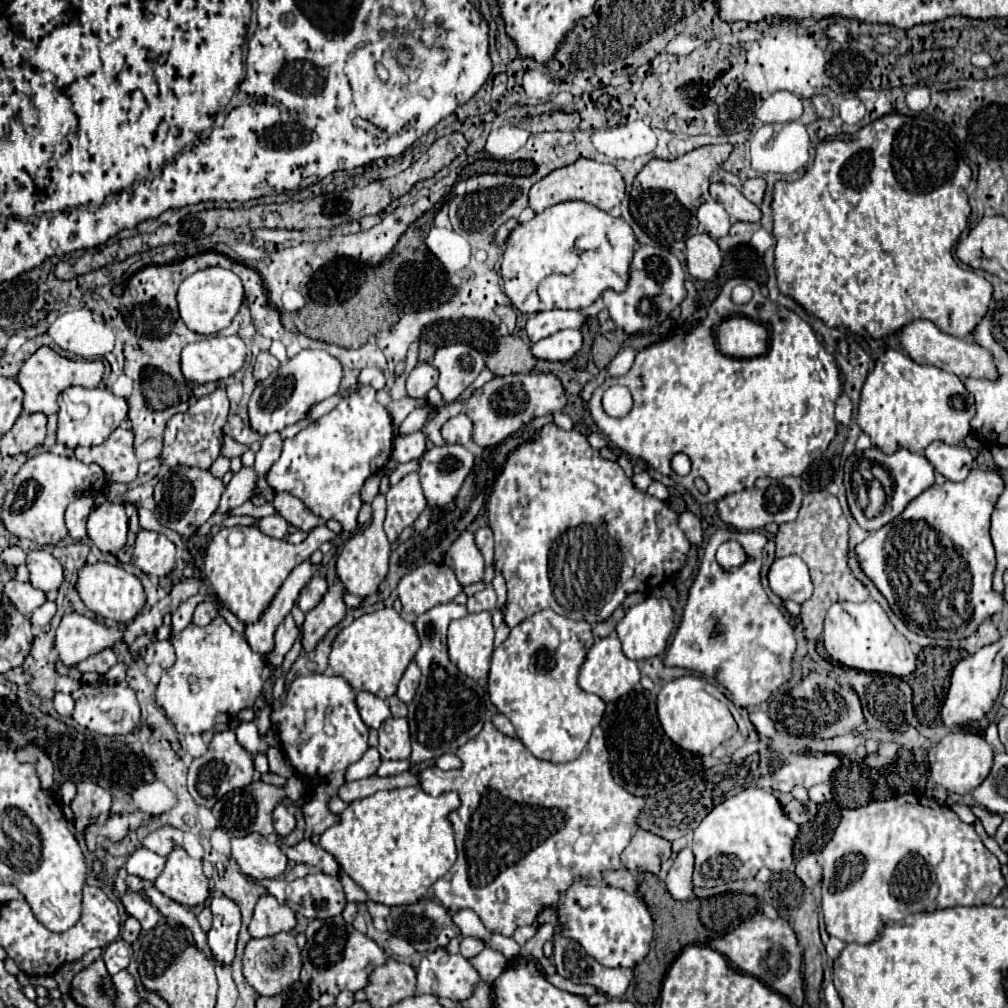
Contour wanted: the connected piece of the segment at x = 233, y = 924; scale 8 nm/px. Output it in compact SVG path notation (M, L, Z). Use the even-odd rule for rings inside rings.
M213 896L209 908L213 912L213 926L207 932L209 946L213 950L213 956L221 964L231 964L231 960L235 958L237 934L241 928L239 908L225 896Z

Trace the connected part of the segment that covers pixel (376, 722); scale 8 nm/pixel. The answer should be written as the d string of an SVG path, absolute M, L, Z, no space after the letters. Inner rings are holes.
M359 692L357 694L357 708L359 708L361 720L369 728L379 728L387 718L391 718L389 704L385 700L373 696L371 692Z

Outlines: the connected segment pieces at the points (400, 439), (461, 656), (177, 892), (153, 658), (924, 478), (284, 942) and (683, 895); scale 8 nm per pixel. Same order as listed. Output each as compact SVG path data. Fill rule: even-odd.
M419 430L419 432L413 432L413 434L407 434L407 436L397 436L393 440L393 454L391 458L395 462L409 462L413 458L421 458L425 454L425 444L427 444L427 438L425 434Z
M489 612L467 614L449 624L449 658L469 678L485 678L493 654L495 628Z
M175 846L167 856L155 888L187 908L205 902L209 896L209 880L203 876L201 860L191 858L181 846Z
M169 640L151 642L147 646L147 654L143 660L145 660L145 664L157 664L161 668L171 668L175 664L175 650Z
M875 448L875 460L879 460L879 464L881 464L885 470L889 470L889 474L891 474L891 478L893 478L893 482L895 482L895 492L893 492L893 496L889 498L889 504L885 504L883 514L879 514L879 516L875 516L875 518L867 518L865 512L863 512L863 508L859 508L859 514L853 514L853 518L857 520L857 524L859 524L861 528L869 530L869 532L871 532L871 530L879 530L881 526L885 526L887 522L891 522L893 518L897 518L913 498L917 498L921 492L925 492L925 490L935 482L935 478L933 478L935 470L933 470L931 462L929 462L923 454L915 454L915 452L909 452L909 450L903 450L903 448L901 448L901 450L897 450L895 454L887 456L885 452L881 452L879 448Z
M279 932L275 936L267 936L261 940L251 938L243 952L243 974L245 980L255 988L261 996L275 996L287 986L291 986L301 972L301 952L297 948L295 936L289 932Z
M683 848L673 868L667 874L667 890L675 900L689 900L693 896L693 852L691 848Z

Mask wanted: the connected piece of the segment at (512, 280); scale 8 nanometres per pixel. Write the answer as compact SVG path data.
M575 200L549 206L541 214L535 214L533 220L517 224L511 230L501 262L501 278L505 294L509 296L511 304L523 314L551 310L571 292L573 292L573 310L587 308L607 288L613 288L615 292L625 290L629 280L629 264L633 258L633 244L635 244L633 230L623 218L613 218L611 214L599 210L589 202Z

